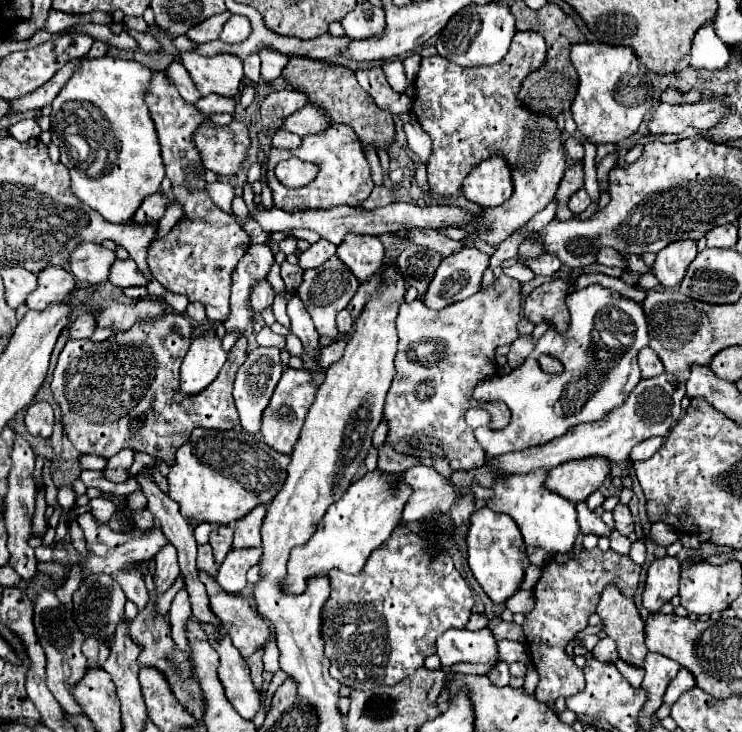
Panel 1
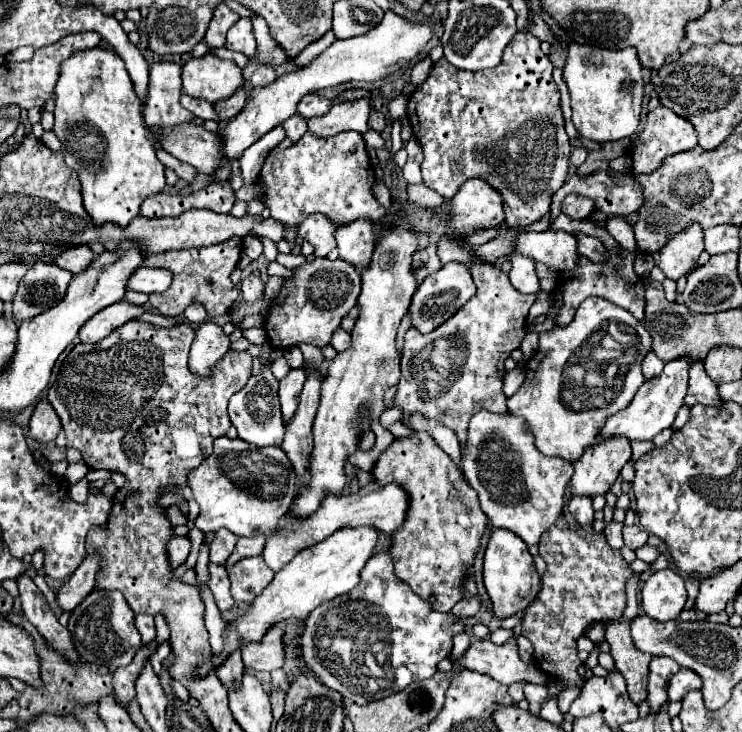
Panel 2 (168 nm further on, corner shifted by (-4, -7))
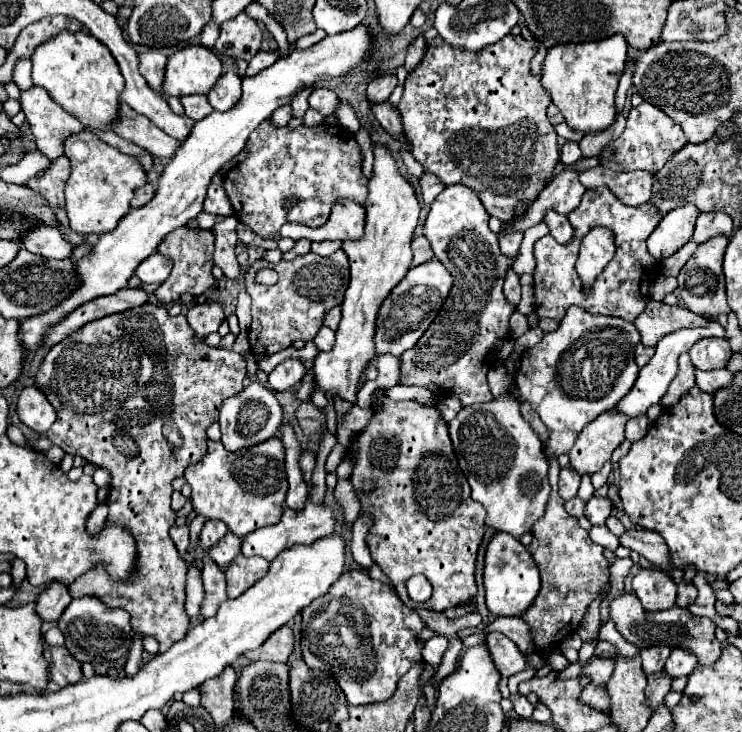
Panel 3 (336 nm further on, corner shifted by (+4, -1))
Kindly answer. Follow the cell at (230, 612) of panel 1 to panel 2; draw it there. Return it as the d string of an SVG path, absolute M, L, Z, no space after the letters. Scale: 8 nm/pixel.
M272 627L260 643L242 645L242 661L256 671L274 671L284 665L284 631Z

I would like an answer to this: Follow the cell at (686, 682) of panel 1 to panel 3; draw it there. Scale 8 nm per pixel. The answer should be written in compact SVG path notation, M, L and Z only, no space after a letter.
M674 649L666 661L664 673L672 679L676 677L688 677L694 669L696 669L696 657L692 657L692 653L684 651L684 649Z

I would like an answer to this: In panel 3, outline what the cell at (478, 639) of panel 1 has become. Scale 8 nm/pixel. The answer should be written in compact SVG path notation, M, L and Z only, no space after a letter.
M502 633L486 635L486 649L502 678L509 678L514 673L524 671L524 663L526 663L526 656L516 647L516 643L512 641L506 643L506 641L510 639Z

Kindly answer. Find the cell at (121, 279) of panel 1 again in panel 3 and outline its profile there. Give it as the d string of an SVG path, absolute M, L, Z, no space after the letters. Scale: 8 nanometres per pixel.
M154 253L152 257L144 259L144 261L138 265L136 275L140 277L140 281L142 281L144 285L160 285L160 283L170 275L170 269L172 269L172 263L170 263L166 257Z

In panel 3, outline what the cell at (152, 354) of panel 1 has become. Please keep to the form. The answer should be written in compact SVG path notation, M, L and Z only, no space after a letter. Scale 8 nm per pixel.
M152 303L84 325L84 329L54 345L36 373L36 387L46 395L58 415L46 433L48 439L66 453L78 455L88 463L110 471L112 481L106 499L106 523L122 525L136 539L136 567L128 579L112 581L106 567L98 563L70 585L70 593L72 597L96 595L108 607L126 609L132 617L134 631L154 635L158 639L158 653L164 653L170 645L180 641L190 627L190 617L184 611L184 577L188 567L168 535L176 521L176 511L170 507L172 481L182 477L188 465L204 457L206 429L210 423L218 421L220 403L226 397L240 393L244 377L246 361L240 353L216 349L206 343L196 345L184 315L170 317L166 307Z

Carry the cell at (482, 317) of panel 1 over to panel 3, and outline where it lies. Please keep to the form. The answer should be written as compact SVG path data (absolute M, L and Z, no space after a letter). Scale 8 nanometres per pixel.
M458 183L448 185L432 203L428 219L424 223L424 235L430 239L434 255L454 277L454 287L450 289L450 297L446 299L444 307L440 309L438 317L426 329L426 333L418 339L418 343L400 355L400 385L438 385L446 389L446 395L454 395L460 399L464 407L492 401L492 393L488 389L486 373L490 365L496 361L496 347L500 349L504 341L510 339L510 315L516 311L504 291L504 273L508 269L508 261L498 249L498 237L488 229L490 215L486 213L480 197L470 187Z

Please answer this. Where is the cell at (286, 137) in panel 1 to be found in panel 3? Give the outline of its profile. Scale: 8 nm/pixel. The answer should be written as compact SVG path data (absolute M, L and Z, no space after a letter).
M304 89L300 91L294 99L292 99L292 117L304 117L306 109L308 109L308 95L312 93L312 89Z

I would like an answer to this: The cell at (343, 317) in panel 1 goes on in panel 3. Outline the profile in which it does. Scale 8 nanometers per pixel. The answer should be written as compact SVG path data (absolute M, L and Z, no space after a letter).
M326 325L320 327L318 335L314 337L314 343L316 343L316 347L318 347L320 351L328 351L328 349L332 349L332 347L334 347L334 341L336 341L336 333L334 333L332 329L328 329Z

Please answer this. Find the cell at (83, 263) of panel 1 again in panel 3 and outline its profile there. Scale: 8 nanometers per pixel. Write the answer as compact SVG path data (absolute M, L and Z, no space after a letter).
M56 227L36 229L32 237L24 237L24 249L46 259L68 259L72 257L72 243Z

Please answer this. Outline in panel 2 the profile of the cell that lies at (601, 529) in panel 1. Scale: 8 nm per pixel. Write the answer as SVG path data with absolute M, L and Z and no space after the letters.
M572 497L570 501L568 501L568 511L576 517L576 521L580 523L580 525L588 525L588 523L592 523L594 521L594 509L592 509L592 499L590 497Z

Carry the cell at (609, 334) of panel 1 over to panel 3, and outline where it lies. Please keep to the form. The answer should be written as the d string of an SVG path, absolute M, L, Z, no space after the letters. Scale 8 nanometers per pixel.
M572 305L564 319L560 321L556 331L544 333L542 341L522 353L520 367L514 375L514 385L518 391L520 401L528 401L532 409L540 415L542 423L548 427L548 441L544 445L546 457L558 457L568 453L580 431L594 421L600 413L610 411L634 385L638 377L638 365L634 361L634 349L640 343L640 333L634 327L634 323L624 321L620 317L608 317L608 315L594 315L588 313L582 307Z

